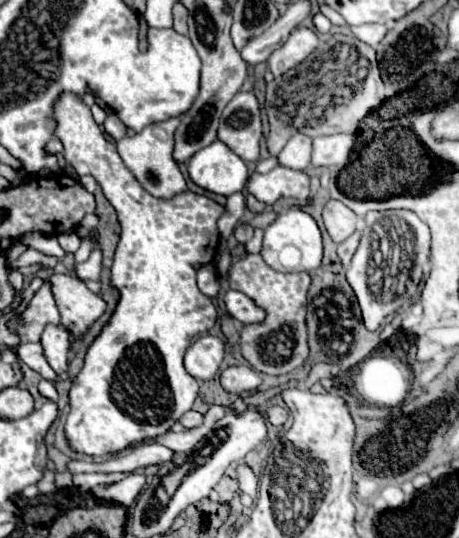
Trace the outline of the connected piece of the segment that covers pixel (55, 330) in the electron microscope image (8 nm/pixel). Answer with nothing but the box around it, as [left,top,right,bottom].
[41,326,71,374]

